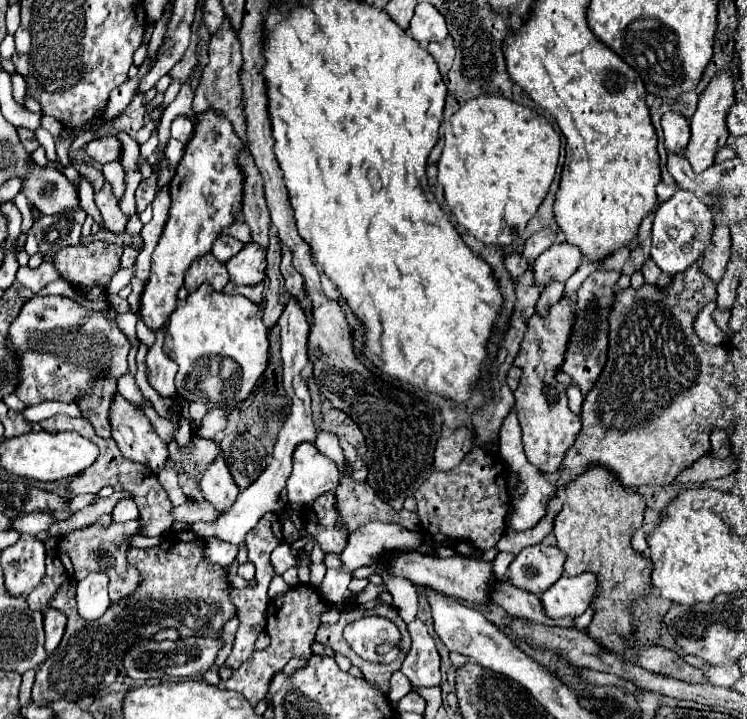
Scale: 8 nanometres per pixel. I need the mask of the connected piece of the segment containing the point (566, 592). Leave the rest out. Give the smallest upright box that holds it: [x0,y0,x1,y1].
[541,572,595,620]

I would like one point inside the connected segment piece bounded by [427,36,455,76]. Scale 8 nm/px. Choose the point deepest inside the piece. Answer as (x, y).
(444, 52)

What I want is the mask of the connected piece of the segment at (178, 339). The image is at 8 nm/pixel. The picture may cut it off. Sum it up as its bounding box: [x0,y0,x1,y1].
[165,282,269,410]

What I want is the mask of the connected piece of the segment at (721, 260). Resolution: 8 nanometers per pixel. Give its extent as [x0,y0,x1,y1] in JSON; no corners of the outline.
[701,224,731,282]

